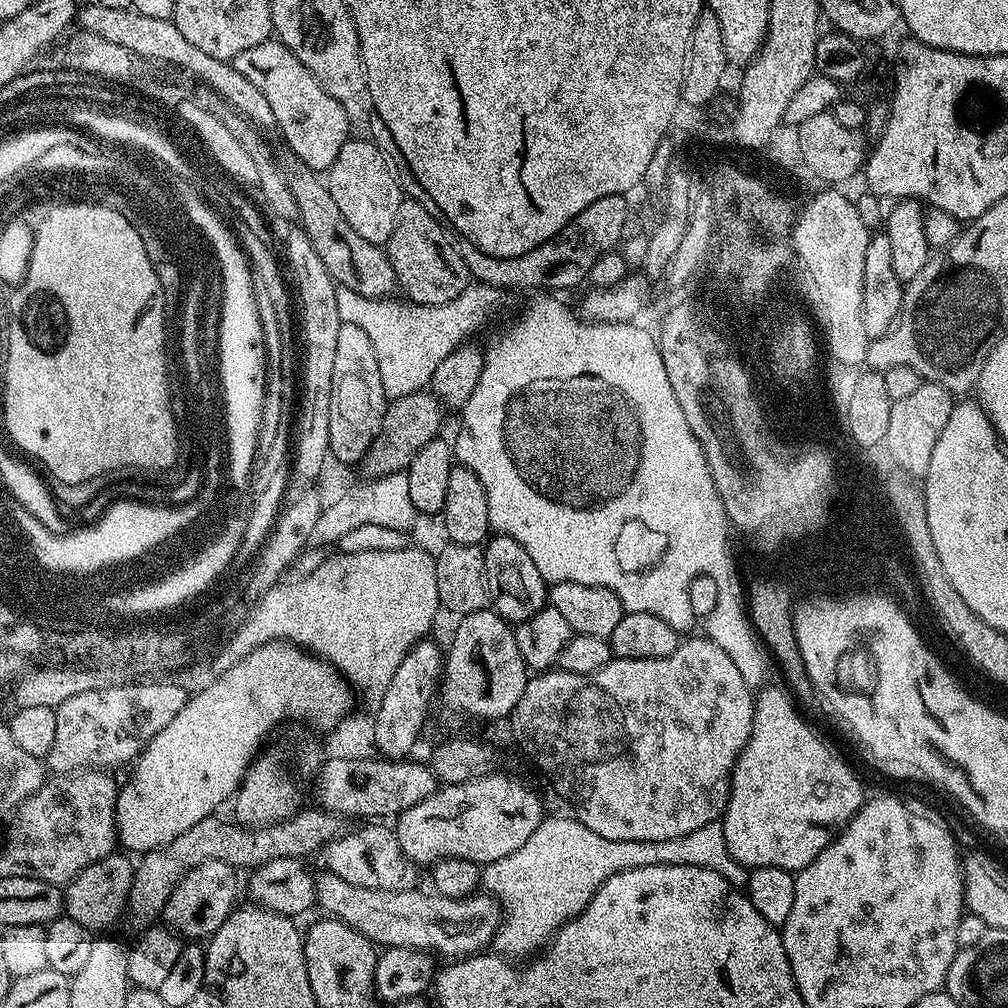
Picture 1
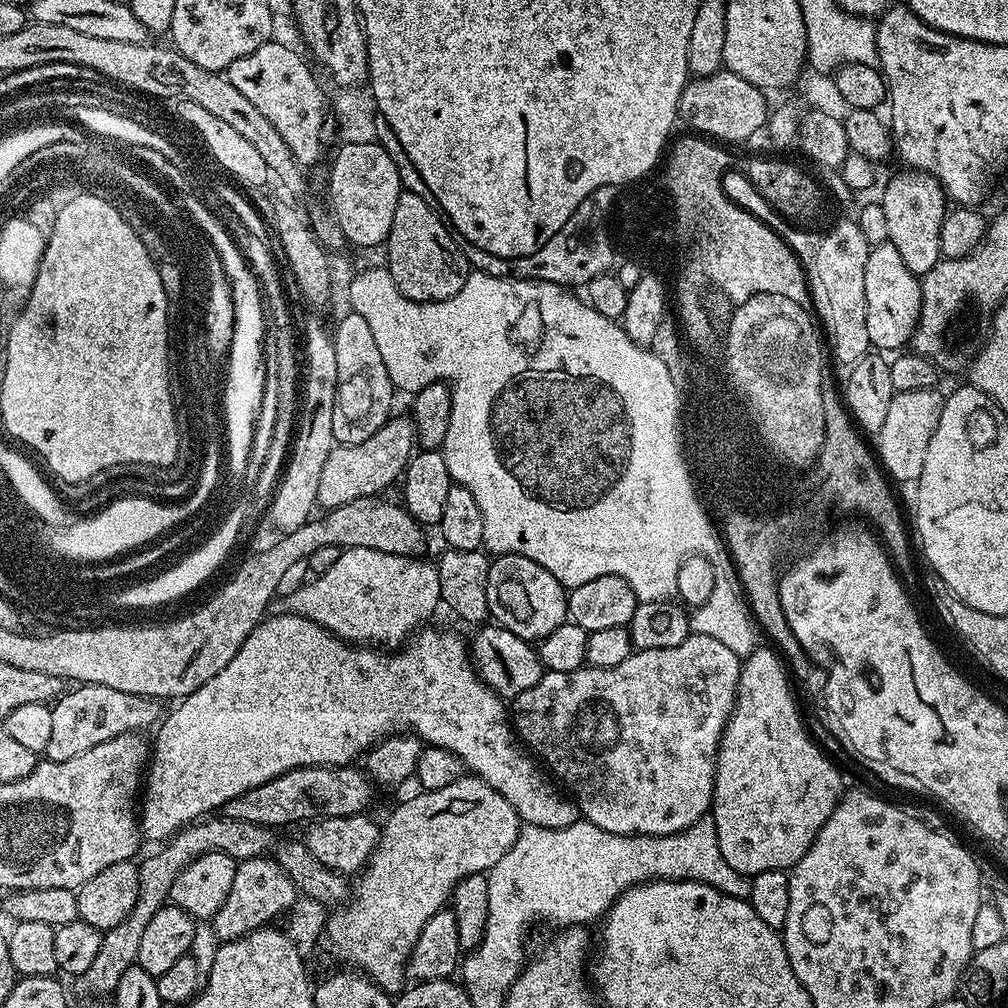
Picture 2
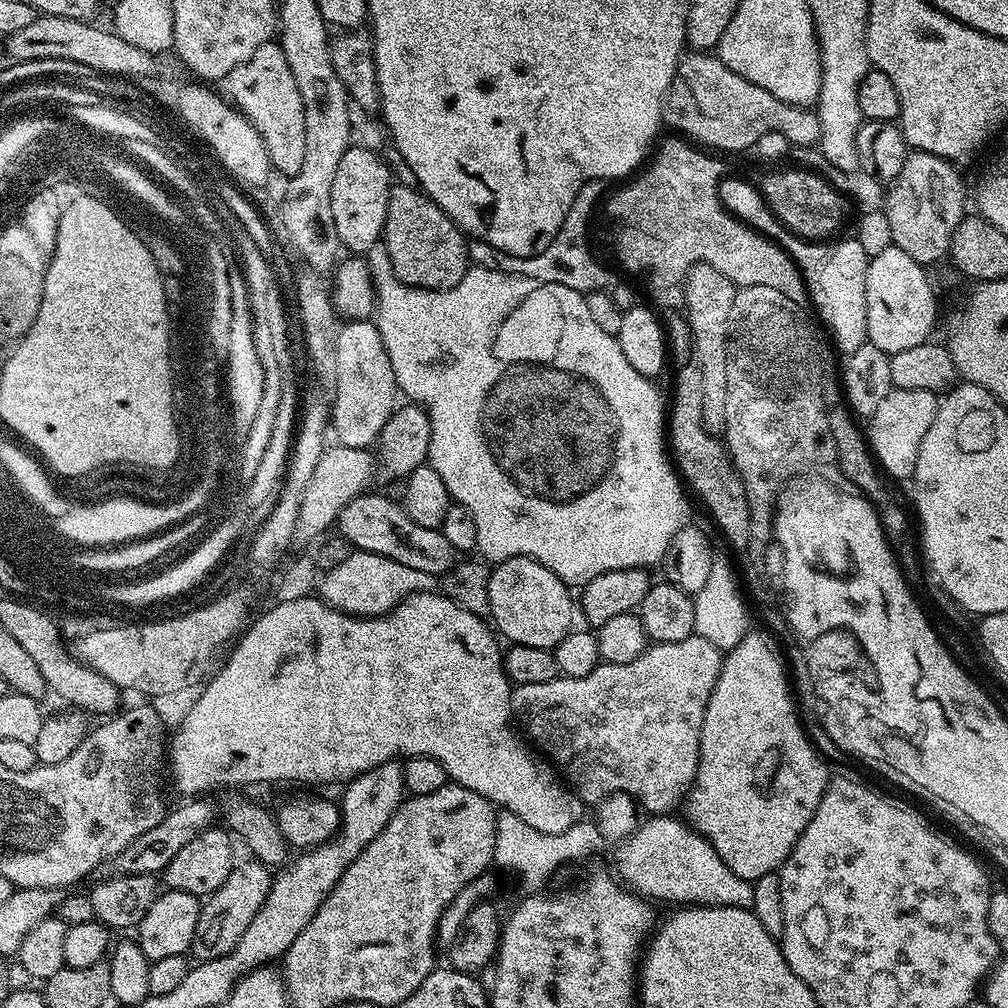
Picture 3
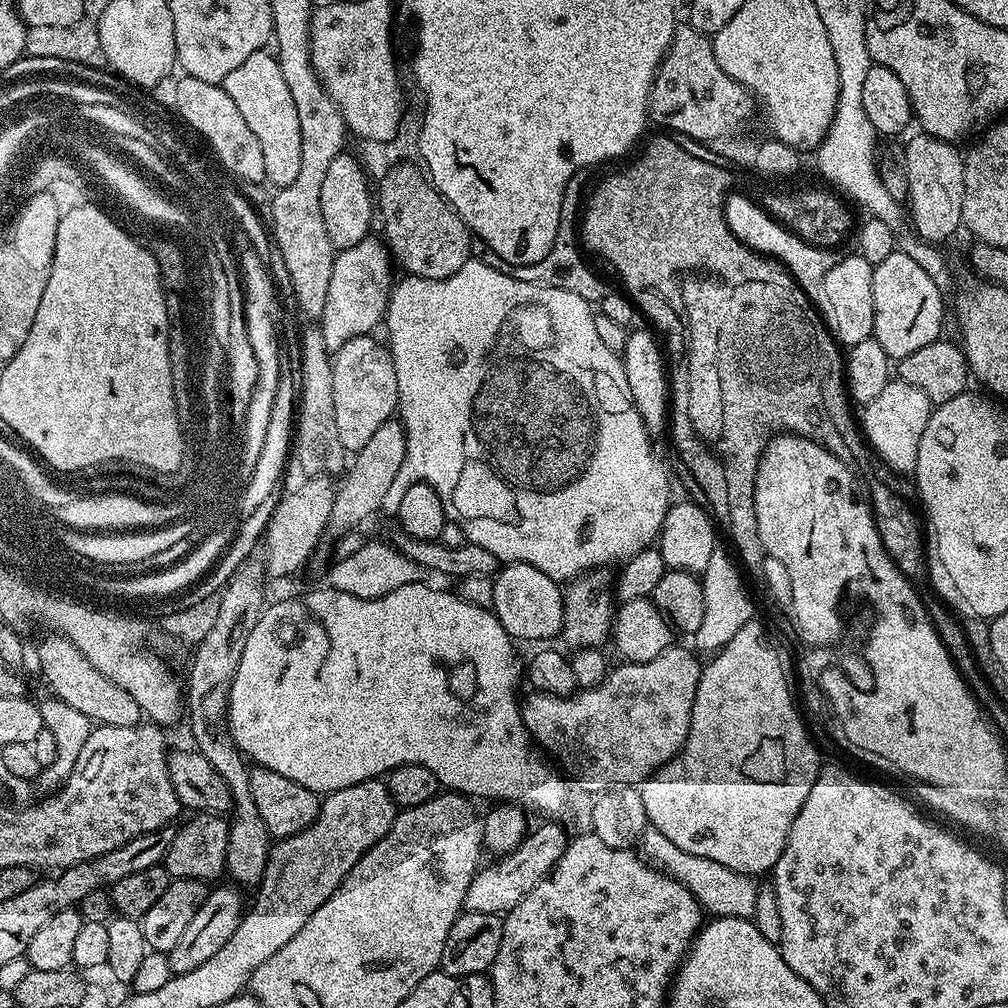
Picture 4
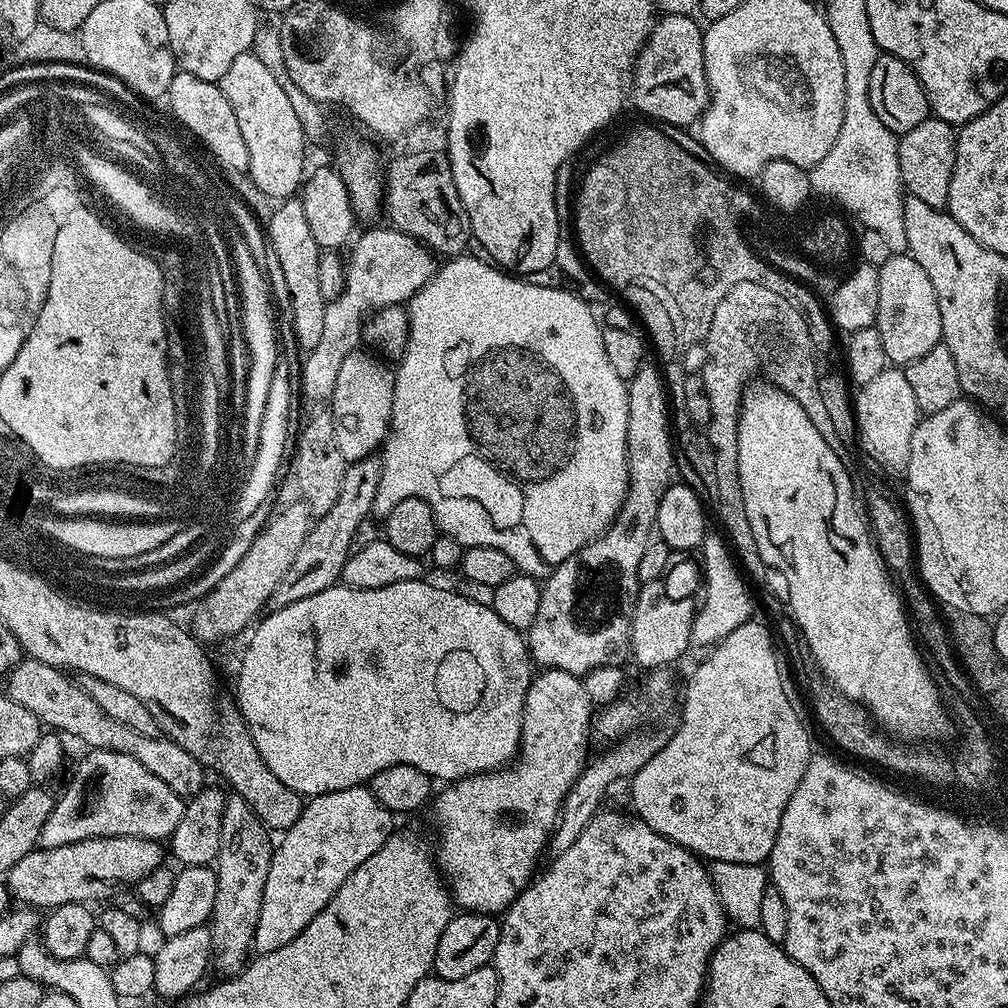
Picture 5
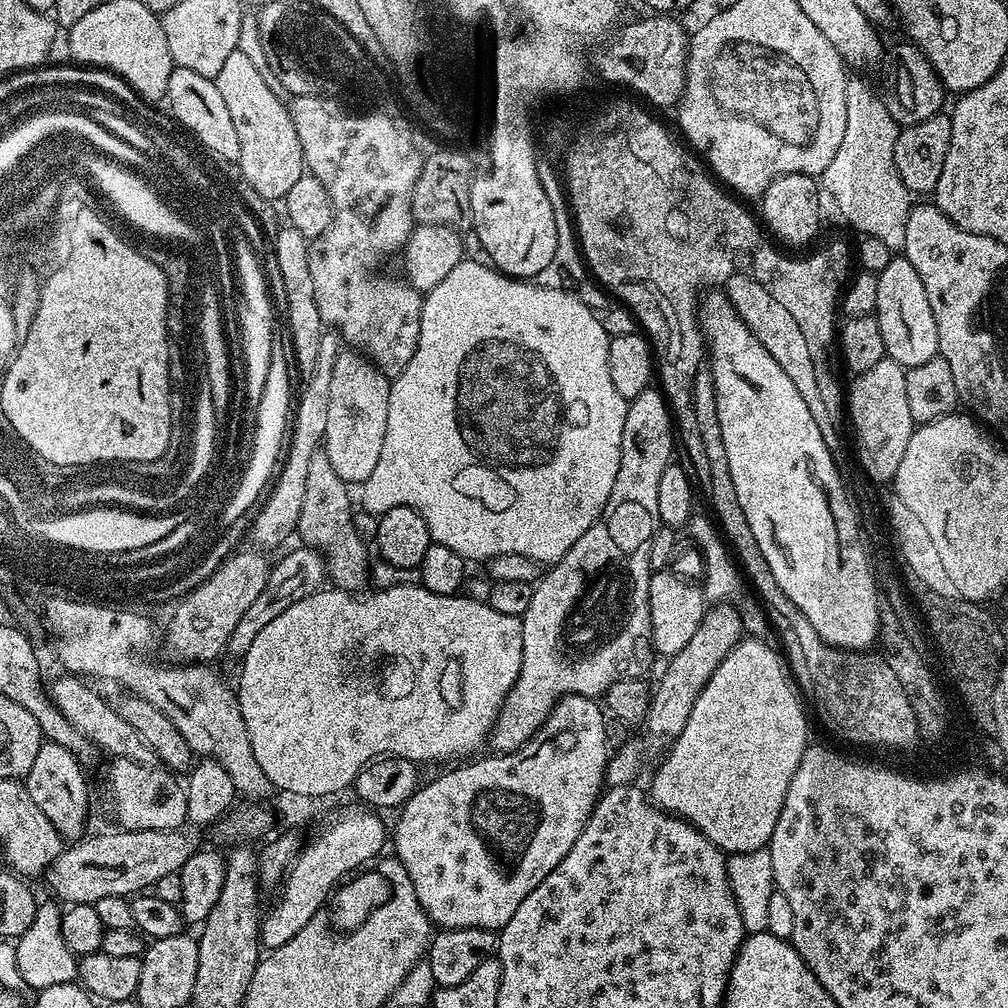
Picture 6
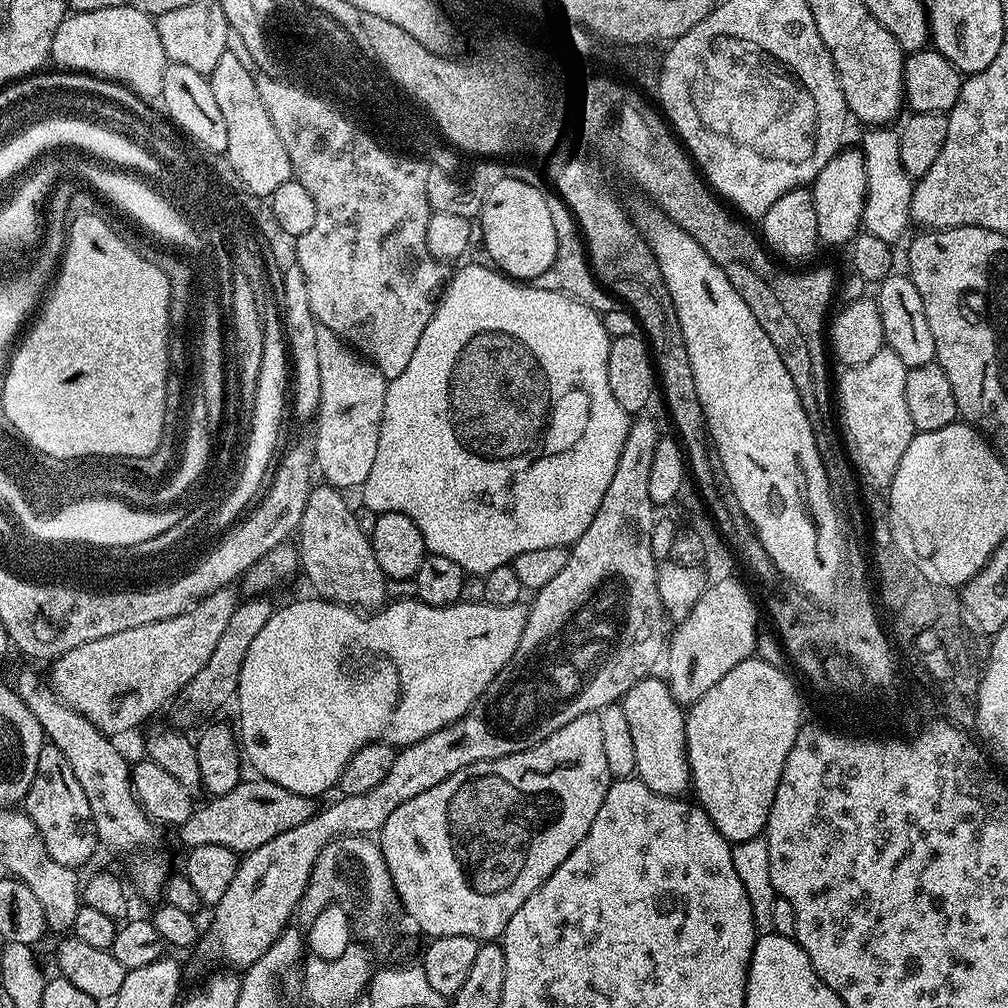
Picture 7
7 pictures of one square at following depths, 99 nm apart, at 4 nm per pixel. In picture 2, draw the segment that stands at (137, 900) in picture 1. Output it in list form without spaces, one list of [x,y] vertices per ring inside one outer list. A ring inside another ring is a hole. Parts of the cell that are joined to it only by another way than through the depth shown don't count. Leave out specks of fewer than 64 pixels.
[[[223,814],[215,815],[213,818],[201,818],[186,828],[180,829],[153,856],[148,856],[138,864],[138,902],[134,902],[134,910],[118,922],[109,932],[102,935],[102,946],[98,946],[98,955],[90,970],[86,970],[81,976],[75,977],[74,984],[84,996],[111,997],[118,986],[118,978],[130,970],[130,966],[136,963],[138,958],[138,946],[142,946],[142,933],[158,910],[169,903],[168,895],[170,886],[174,886],[174,878],[194,858],[198,858],[207,852],[224,852],[237,862],[249,860],[255,856],[268,856],[273,851],[272,844],[273,829],[263,828],[254,822],[238,822],[234,818],[226,818]]]

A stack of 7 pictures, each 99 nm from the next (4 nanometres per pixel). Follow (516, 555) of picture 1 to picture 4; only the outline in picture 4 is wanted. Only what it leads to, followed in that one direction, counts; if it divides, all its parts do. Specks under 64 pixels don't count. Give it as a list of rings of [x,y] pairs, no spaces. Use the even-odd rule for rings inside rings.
[[[504,564],[492,580],[494,586],[494,602],[491,611],[495,612],[498,622],[507,630],[513,641],[548,640],[551,636],[559,637],[564,625],[564,594],[561,585],[550,574],[542,574],[538,566],[529,564]]]

